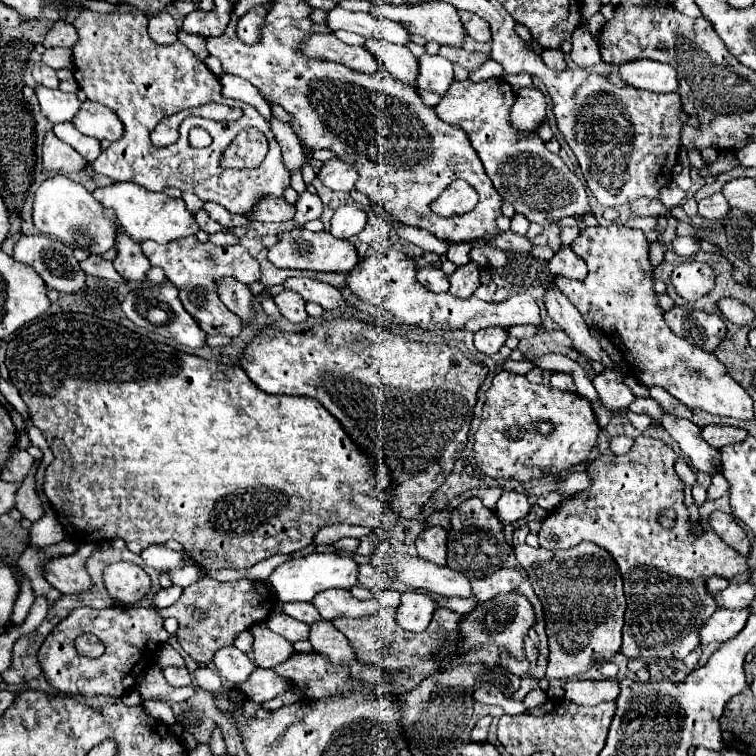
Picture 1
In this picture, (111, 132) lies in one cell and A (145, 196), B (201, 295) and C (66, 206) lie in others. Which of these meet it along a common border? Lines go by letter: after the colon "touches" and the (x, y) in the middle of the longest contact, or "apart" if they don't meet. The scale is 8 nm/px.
A: apart
B: apart
C: apart

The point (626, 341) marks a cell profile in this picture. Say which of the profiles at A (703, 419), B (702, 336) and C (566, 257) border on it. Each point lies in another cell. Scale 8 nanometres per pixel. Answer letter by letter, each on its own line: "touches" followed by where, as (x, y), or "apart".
A: touches (714, 414)
B: touches (682, 337)
C: touches (583, 261)

